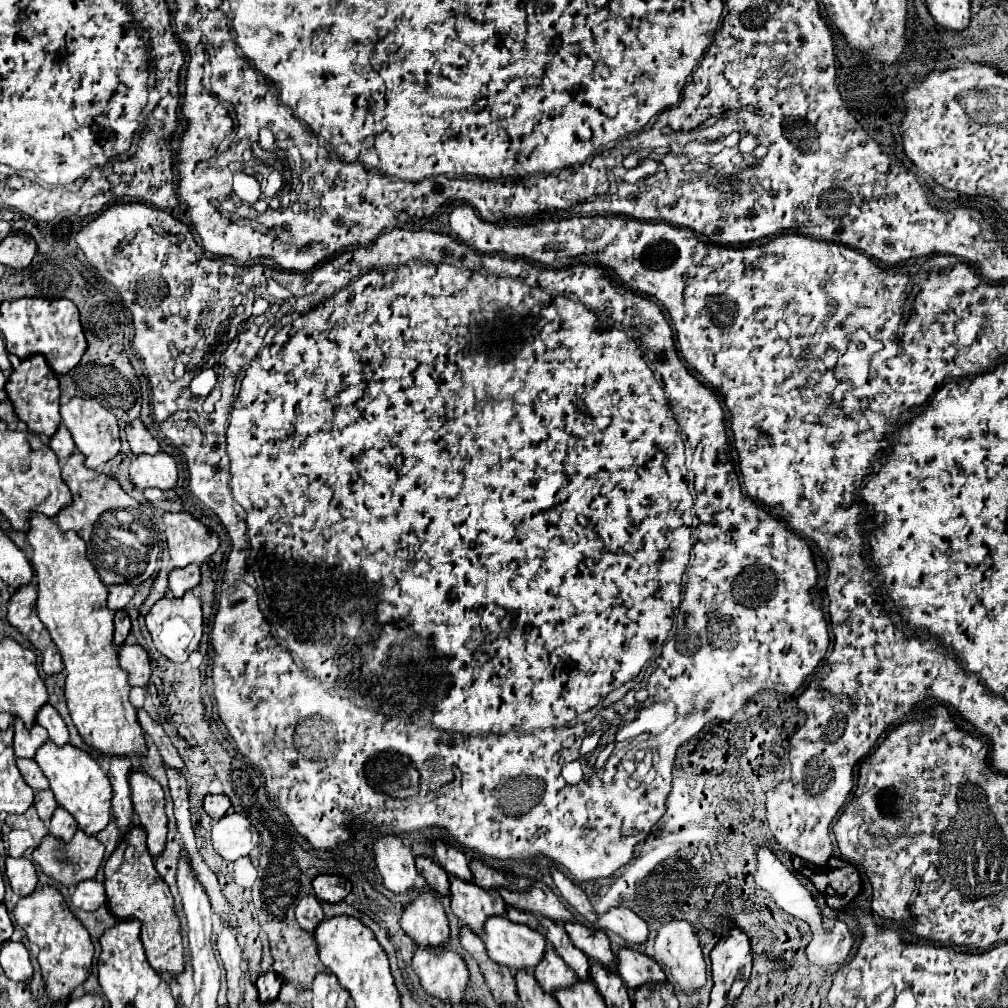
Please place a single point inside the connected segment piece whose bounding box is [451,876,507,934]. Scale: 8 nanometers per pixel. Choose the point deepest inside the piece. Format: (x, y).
(468, 902)

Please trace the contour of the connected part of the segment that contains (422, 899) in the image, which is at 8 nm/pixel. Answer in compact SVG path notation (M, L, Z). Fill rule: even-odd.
M425 892L401 916L401 928L421 948L441 948L449 942L449 922L435 894Z

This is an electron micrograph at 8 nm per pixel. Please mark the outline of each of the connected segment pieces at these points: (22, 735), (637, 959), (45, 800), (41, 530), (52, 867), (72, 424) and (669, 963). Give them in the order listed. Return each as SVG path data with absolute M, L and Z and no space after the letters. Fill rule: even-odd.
M17 716L13 718L13 728L15 728L15 756L19 758L33 758L39 744L43 744L49 736L47 730L41 728L39 724L33 724L27 728Z
M621 950L617 954L617 972L621 974L623 982L627 984L627 988L637 990L637 988L653 988L657 984L665 984L667 978L663 974L663 970L659 968L659 964L635 950Z
M41 790L41 792L35 792L33 806L37 808L37 814L41 820L49 820L57 808L57 800L51 790Z
M31 514L27 544L33 548L31 566L39 584L37 614L57 644L67 670L65 698L81 738L105 754L145 754L143 730L129 700L127 672L117 664L113 644L113 612L107 608L107 586L101 582L75 532L59 532L53 518Z
M81 830L75 832L71 842L63 842L59 838L55 838L53 834L47 834L47 836L43 836L41 844L33 850L33 862L41 868L41 872L45 876L57 880L59 884L75 886L81 880L95 878L95 874L99 870L99 864L103 860L103 852L105 852L103 844L95 836L89 836L89 834L81 832Z
M71 398L69 402L61 404L61 420L67 426L67 430L73 436L73 442L77 446L77 450L85 456L85 466L87 468L97 468L101 464L105 464L107 460L111 460L119 448L119 426L117 426L117 418L105 410L101 404L97 404L91 398Z
M683 920L665 924L655 938L655 960L665 968L665 972L669 970L671 982L683 994L693 996L705 986L705 960L703 960L703 952L701 952L697 934L695 934L691 924L687 924Z

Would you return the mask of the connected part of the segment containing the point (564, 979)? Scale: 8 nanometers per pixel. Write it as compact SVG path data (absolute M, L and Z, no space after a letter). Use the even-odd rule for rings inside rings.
M547 946L547 956L539 962L539 968L535 968L535 978L549 994L579 982L575 972L571 972L571 968L567 968L567 964L563 964L563 960L559 960L555 952L551 952L551 946Z

